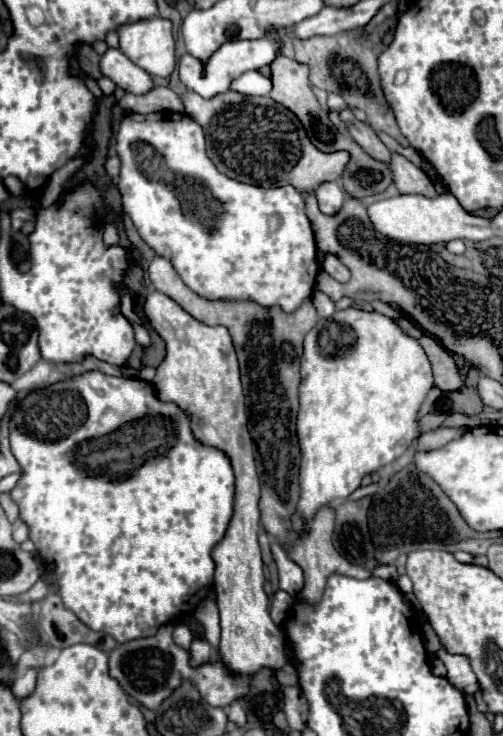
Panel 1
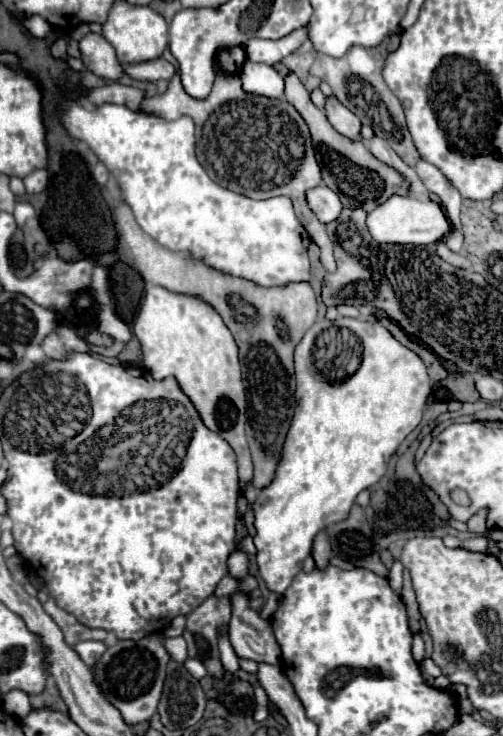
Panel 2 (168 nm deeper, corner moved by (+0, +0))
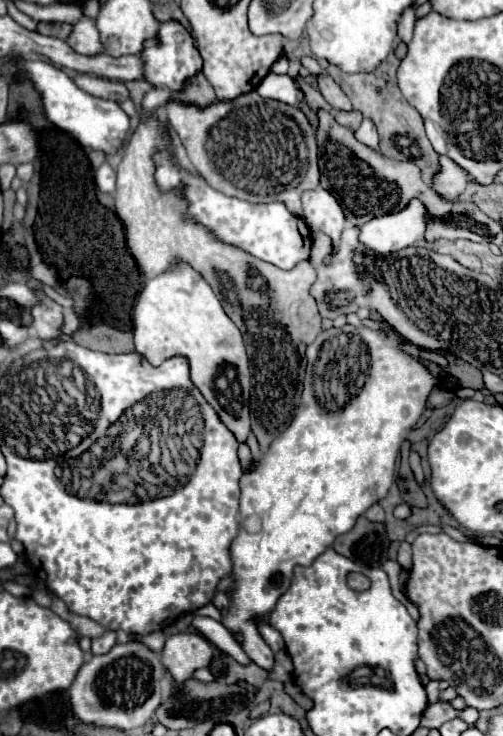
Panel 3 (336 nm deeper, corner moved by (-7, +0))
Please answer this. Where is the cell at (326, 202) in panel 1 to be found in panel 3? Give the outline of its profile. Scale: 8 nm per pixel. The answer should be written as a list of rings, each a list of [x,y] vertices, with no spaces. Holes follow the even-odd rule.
[[[323,187],[303,193],[303,219],[311,231],[323,231],[333,241],[339,239],[345,229],[345,213],[339,201]]]

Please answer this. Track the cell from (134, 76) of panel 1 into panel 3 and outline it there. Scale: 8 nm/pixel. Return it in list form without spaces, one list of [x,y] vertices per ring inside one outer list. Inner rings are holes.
[[[81,17],[81,21],[73,27],[73,33],[69,35],[67,43],[81,55],[99,55],[103,53],[103,43],[99,39],[99,31],[97,31],[97,25],[95,21],[87,19],[87,17]]]

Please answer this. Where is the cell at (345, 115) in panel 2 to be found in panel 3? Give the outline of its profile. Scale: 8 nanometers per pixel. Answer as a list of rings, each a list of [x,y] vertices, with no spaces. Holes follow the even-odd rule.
[[[329,75],[319,77],[319,89],[321,89],[321,95],[325,97],[325,101],[333,109],[337,109],[337,111],[353,111],[351,101],[347,99],[347,95],[341,91],[341,87]]]

